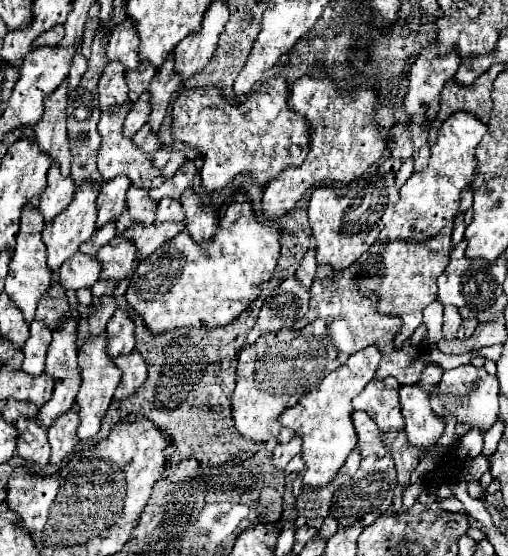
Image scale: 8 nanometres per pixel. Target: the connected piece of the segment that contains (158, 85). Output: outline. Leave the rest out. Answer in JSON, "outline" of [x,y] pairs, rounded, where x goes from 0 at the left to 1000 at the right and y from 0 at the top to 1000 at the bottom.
{"outline":[[[343,95],[327,106],[327,117],[319,117],[319,124],[307,128],[307,135],[299,138],[295,149],[295,167],[299,167],[299,207],[295,207],[295,225],[299,236],[307,239],[315,232],[315,221],[323,214],[327,192],[343,171],[346,160],[354,160],[350,138],[343,138]]]}

